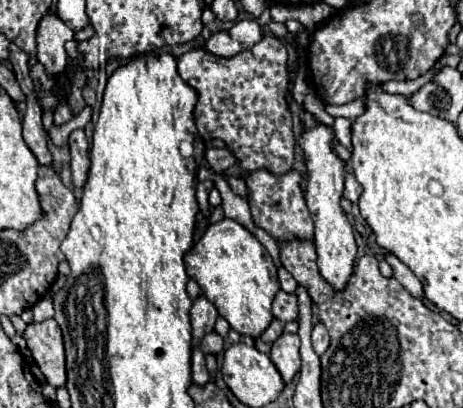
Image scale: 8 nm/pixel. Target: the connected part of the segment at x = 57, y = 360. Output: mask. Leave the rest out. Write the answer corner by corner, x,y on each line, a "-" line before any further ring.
46,319
42,323
30,323
24,331
24,339
28,349
32,351
34,361
40,365
46,381
52,387
66,385
66,357
64,357
64,341
62,331
54,319

